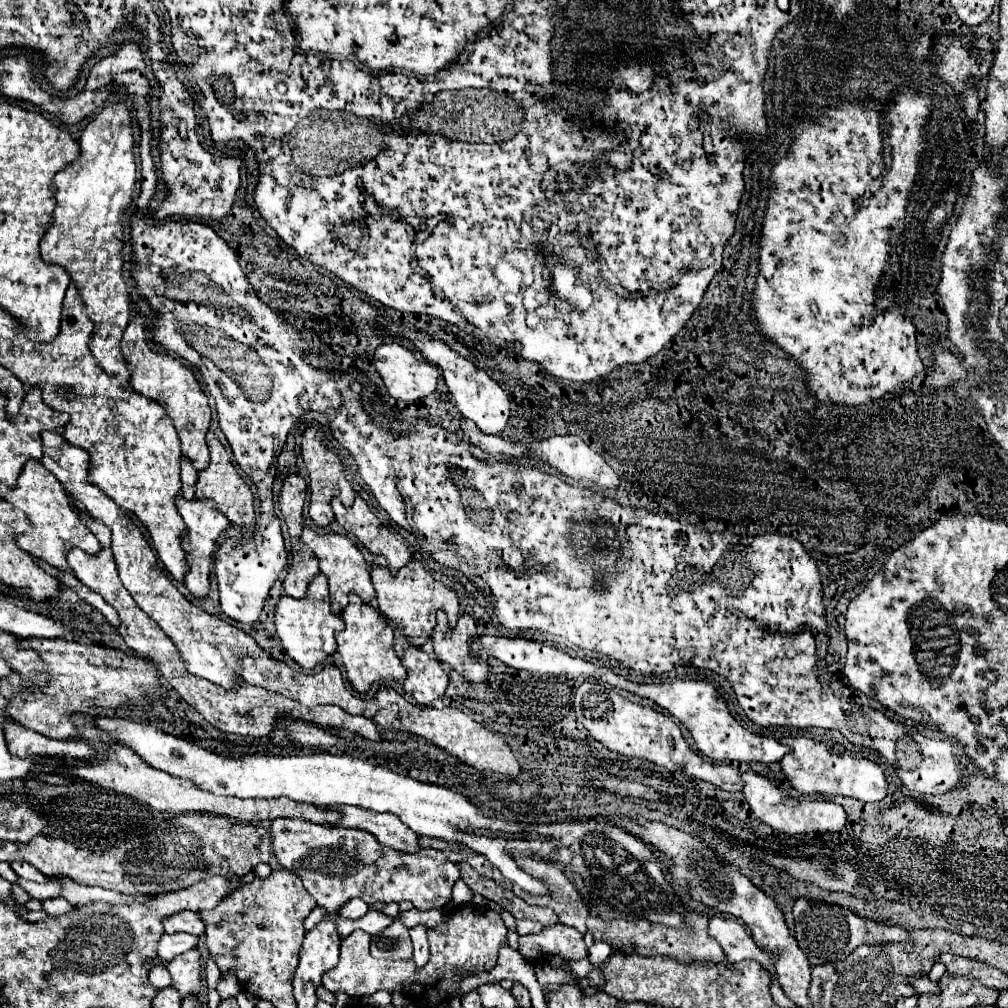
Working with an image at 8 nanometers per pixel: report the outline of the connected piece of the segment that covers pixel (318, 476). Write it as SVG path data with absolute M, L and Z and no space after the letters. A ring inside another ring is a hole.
M308 426L302 434L301 440L301 456L306 462L306 470L308 470L308 478L310 478L310 518L314 524L318 526L328 526L330 520L334 518L334 512L332 512L332 506L330 506L330 500L334 496L338 496L346 506L350 506L356 498L356 492L354 488L350 486L350 482L346 480L346 468L340 460L338 454L334 454L332 450L328 450L322 440L318 438L316 434L316 428L314 426Z

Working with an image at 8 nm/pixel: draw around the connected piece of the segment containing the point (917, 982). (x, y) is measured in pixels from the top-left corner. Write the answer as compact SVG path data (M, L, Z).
M920 976L920 978L914 978L910 982L916 990L916 994L924 994L924 992L938 992L938 984L936 982L930 982L928 976Z

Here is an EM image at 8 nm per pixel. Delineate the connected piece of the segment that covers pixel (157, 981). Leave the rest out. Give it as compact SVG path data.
M164 966L152 968L152 972L150 972L150 982L152 982L152 986L154 986L156 990L160 990L160 988L164 988L164 986L170 986L170 974L168 974L168 970L166 970Z

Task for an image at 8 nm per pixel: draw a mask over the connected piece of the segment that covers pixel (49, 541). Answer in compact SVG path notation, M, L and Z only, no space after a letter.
M30 460L30 468L22 470L22 474L18 476L16 488L12 488L12 502L10 504L14 508L22 510L32 524L30 532L16 536L18 546L22 550L26 550L28 554L42 558L60 570L70 570L68 562L66 562L66 552L70 548L78 546L88 554L96 554L100 550L96 536L78 520L74 506L70 504L70 500L66 498L66 494L62 490L60 480L56 480L56 476L52 476L52 472L48 472L42 462Z

